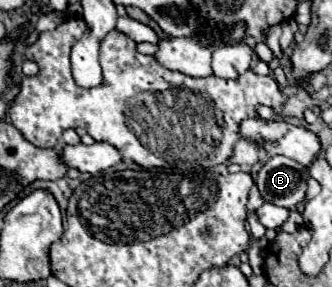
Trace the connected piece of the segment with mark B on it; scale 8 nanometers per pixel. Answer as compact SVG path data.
M271 156L255 176L255 186L265 202L293 210L305 200L309 168L287 158Z

